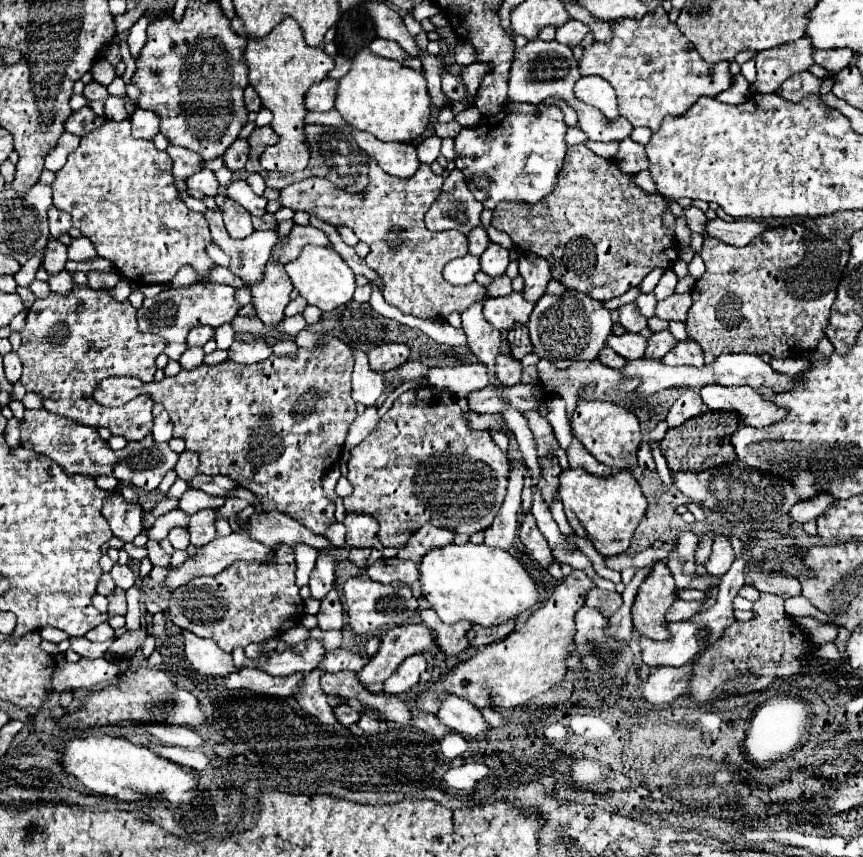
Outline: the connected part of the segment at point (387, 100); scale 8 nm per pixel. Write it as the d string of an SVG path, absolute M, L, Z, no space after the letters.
M368 47L356 53L350 71L338 81L336 109L346 123L368 131L380 141L416 141L430 117L430 97L422 73L400 65L398 61L374 55Z

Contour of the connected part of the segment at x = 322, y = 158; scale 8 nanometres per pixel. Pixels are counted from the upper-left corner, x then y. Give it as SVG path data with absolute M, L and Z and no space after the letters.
M308 125L306 127L306 139L310 143L310 163L308 163L308 167L302 173L294 173L294 175L282 175L282 173L262 171L262 175L266 177L266 183L270 187L282 189L282 187L290 185L294 181L302 181L302 179L312 177L312 175L326 177L336 187L344 187L348 191L362 191L366 187L368 153L358 147L358 143L354 141L354 137L350 133L340 131L336 127L328 127L328 125Z

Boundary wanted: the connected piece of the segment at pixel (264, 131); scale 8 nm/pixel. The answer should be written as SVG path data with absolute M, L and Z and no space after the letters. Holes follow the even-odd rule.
M266 125L266 127L256 127L256 129L254 129L254 133L248 137L248 143L250 143L250 147L254 149L254 151L250 153L248 169L252 169L252 171L260 171L258 155L262 153L262 149L264 149L264 147L274 145L276 141L278 141L278 135L272 131L272 127L270 127L270 125ZM252 161L254 161L254 163L252 163Z

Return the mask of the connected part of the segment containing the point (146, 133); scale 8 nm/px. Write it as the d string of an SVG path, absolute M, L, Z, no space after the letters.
M136 107L136 111L130 115L134 137L138 139L154 139L154 135L160 133L160 117L154 111L146 111Z

